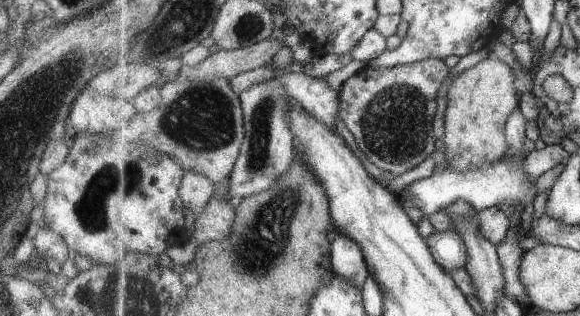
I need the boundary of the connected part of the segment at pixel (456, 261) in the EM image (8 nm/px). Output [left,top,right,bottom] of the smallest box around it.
[427,231,468,273]

